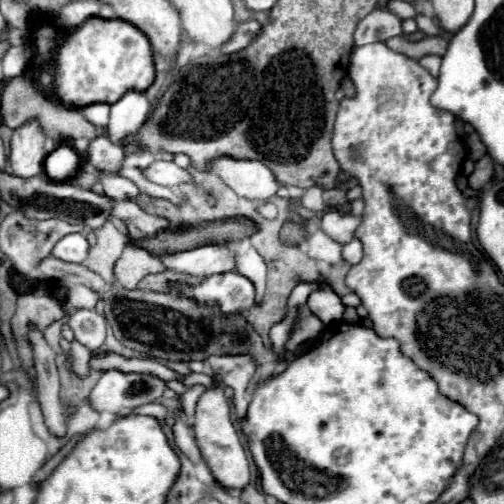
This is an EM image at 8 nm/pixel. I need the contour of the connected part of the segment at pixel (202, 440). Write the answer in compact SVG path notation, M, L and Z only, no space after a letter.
M217 382L215 388L209 388L201 396L201 400L197 402L197 412L195 412L195 440L197 440L197 446L199 446L205 462L211 468L213 478L219 482L221 488L227 488L227 490L243 490L249 484L249 480L251 480L249 462L245 458L245 452L243 452L243 446L239 442L235 424L231 420L231 410L229 410L227 398L223 394L221 382Z

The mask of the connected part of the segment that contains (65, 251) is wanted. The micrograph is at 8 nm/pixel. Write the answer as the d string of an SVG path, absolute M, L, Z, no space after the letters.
M67 234L65 238L61 238L53 252L51 252L55 258L59 260L65 260L65 262L75 262L75 264L83 264L83 260L87 258L89 254L89 242L85 238L85 234Z

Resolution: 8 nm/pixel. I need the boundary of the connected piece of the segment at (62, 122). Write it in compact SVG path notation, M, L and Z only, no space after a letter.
M11 78L11 80L7 80L7 86L5 86L3 96L1 96L1 118L3 118L3 124L9 126L9 128L13 128L13 130L19 128L19 126L23 126L25 122L35 120L35 122L41 124L43 134L49 136L55 142L71 142L71 140L77 140L77 138L95 138L95 136L105 134L105 130L97 132L97 128L93 128L93 124L89 124L81 116L79 108L67 108L63 104L55 104L55 102L45 100L23 78Z

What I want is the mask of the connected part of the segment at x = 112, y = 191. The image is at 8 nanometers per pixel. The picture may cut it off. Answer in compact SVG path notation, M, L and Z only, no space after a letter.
M101 174L101 184L107 196L113 196L113 200L127 200L127 198L135 198L139 194L139 188L117 174Z

